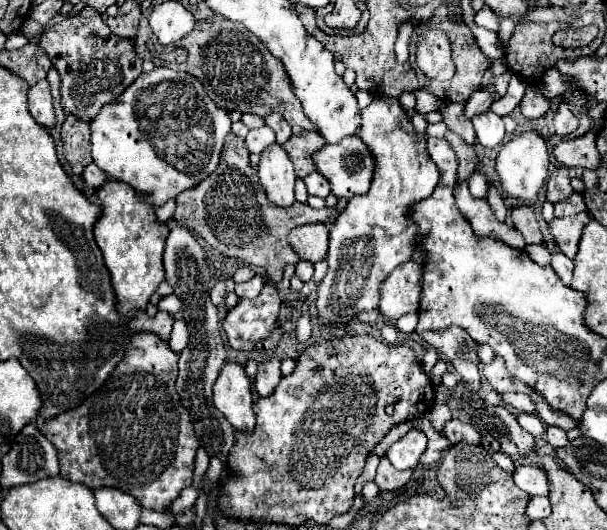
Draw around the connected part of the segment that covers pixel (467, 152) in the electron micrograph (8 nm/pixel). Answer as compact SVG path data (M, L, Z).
M447 130L447 134L445 134L445 138L451 142L451 146L455 146L455 152L457 152L457 156L459 156L459 178L463 178L463 180L467 180L477 168L479 168L479 158L477 158L477 154L475 154L475 150L473 150L473 146L469 146L469 144L465 144L455 132L451 132L451 130Z

